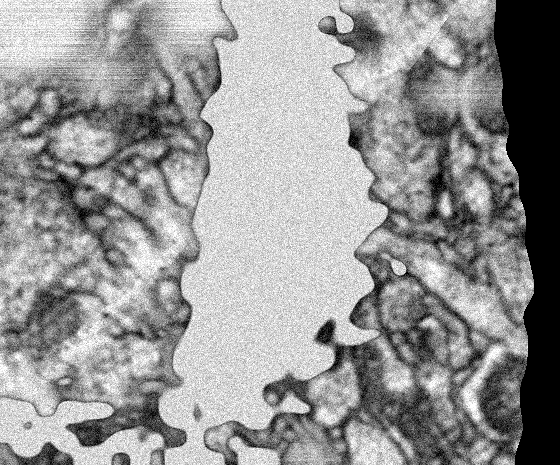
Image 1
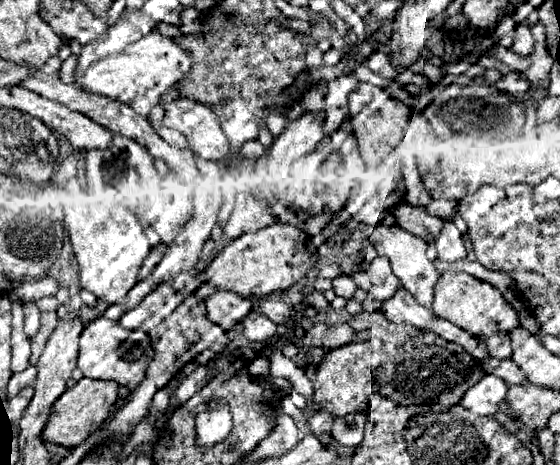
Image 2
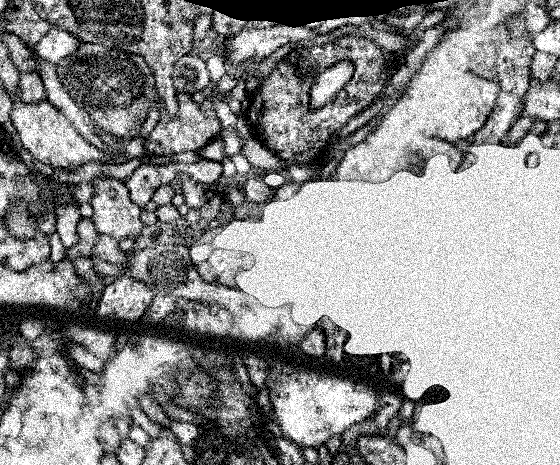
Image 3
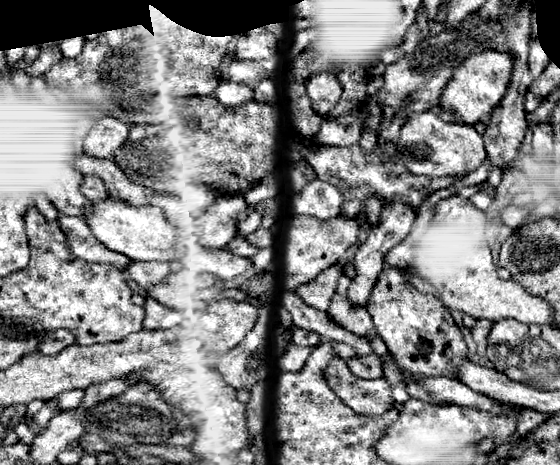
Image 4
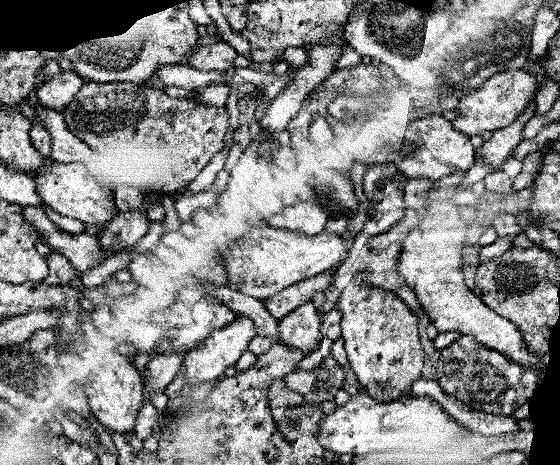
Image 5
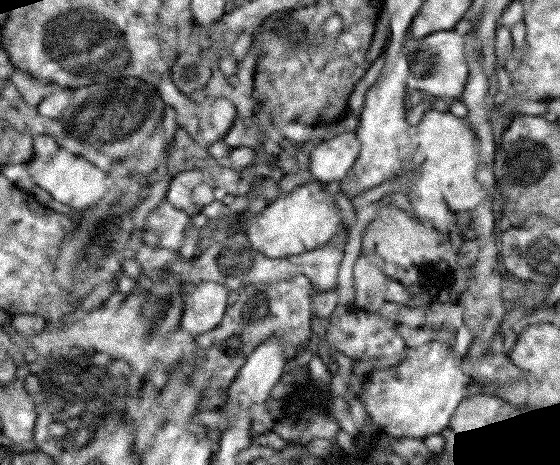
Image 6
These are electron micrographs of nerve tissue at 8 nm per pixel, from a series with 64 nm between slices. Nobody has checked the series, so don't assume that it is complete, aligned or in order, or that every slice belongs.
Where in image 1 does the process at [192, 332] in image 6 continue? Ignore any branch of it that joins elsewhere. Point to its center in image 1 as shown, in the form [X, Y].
[187, 178]

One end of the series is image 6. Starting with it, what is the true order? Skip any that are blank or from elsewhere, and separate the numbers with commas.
6, 3, 2, 4, 5, 1

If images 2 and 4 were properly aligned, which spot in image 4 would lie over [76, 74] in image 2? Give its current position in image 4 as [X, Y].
[481, 428]

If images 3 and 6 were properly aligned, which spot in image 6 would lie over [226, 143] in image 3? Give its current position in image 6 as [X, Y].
[246, 124]

